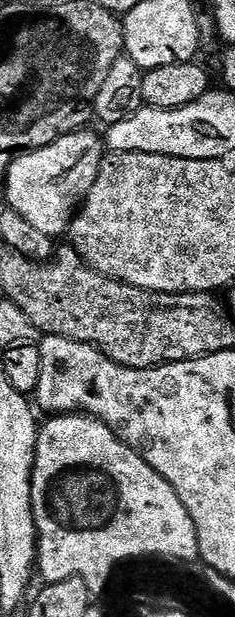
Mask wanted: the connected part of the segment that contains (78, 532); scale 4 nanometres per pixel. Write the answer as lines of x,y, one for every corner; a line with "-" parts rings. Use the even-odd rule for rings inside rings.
80,412
63,413
53,415
48,418
49,422
40,426
37,434
37,450
35,451
35,463
33,464
33,474
31,475
31,507
33,508
33,518
37,528
37,563
35,566
42,582
54,585
63,579
78,577
87,583
90,594
101,593
110,584
113,570
123,561
132,561
142,557
165,557
179,559
180,561
197,561
200,558
199,535
195,531
195,523
191,523
191,515
187,515
187,507
183,507
183,499
175,495
175,487
159,475
141,458
137,452
129,445
119,440
116,435
108,429
101,421
92,415
82,415

